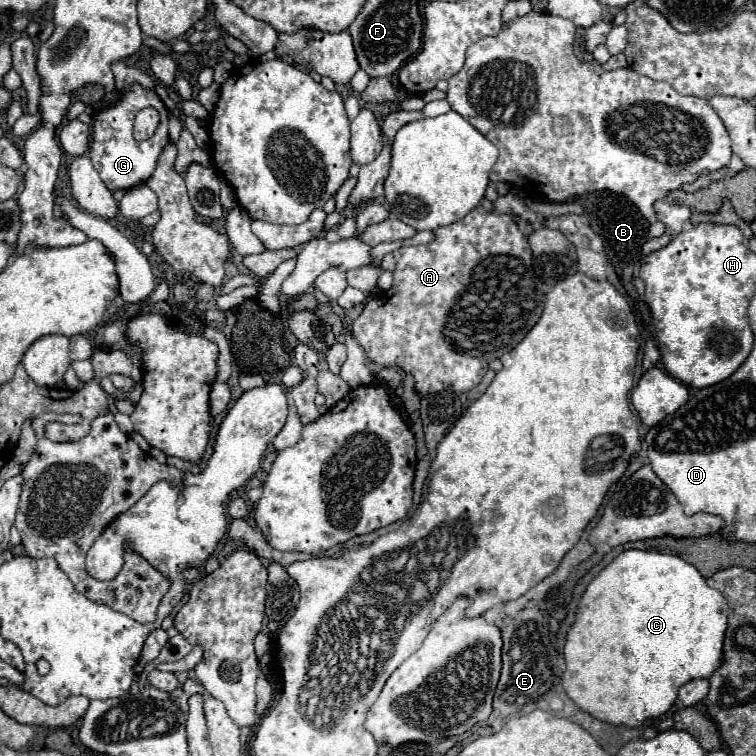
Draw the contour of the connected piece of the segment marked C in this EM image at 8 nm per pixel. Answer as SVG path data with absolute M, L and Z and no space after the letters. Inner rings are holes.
M639 549L623 551L587 585L587 589L585 589L581 601L579 601L577 619L571 625L571 629L567 633L565 647L563 647L563 657L565 657L565 663L567 663L567 669L563 673L563 689L565 689L567 697L581 711L593 715L599 721L613 723L613 725L625 725L625 727L641 727L645 721L657 719L659 715L667 713L673 707L679 687L683 687L685 683L689 683L693 679L709 679L721 667L725 629L727 629L727 603L725 603L725 597L717 589L711 589L707 585L705 577L701 577L701 573L691 563L687 563L681 557L671 555L671 553Z

